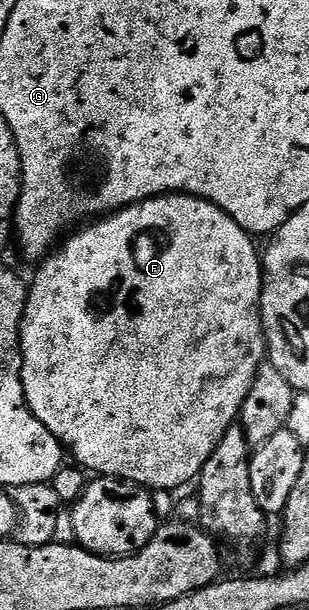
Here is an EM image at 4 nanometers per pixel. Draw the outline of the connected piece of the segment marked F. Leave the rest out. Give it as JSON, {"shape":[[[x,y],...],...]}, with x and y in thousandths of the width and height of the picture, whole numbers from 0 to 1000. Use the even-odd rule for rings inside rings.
{"shape":[[[534,318],[450,328],[385,348],[262,372],[233,385],[178,411],[139,421],[117,454],[97,459],[84,508],[65,530],[65,611],[84,659],[110,685],[123,685],[123,692],[136,692],[136,698],[149,698],[149,705],[162,705],[162,711],[175,711],[175,718],[188,718],[230,746],[233,741],[246,746],[243,759],[288,775],[311,774],[298,777],[314,782],[421,787],[482,803],[583,800],[618,787],[625,792],[680,744],[693,744],[693,731],[718,725],[718,711],[767,693],[783,659],[796,659],[796,646],[809,646],[809,633],[861,584],[854,534],[841,530],[848,420],[835,407],[828,413],[832,395],[783,377],[783,370],[770,370],[744,351],[676,328],[592,318]]]}

